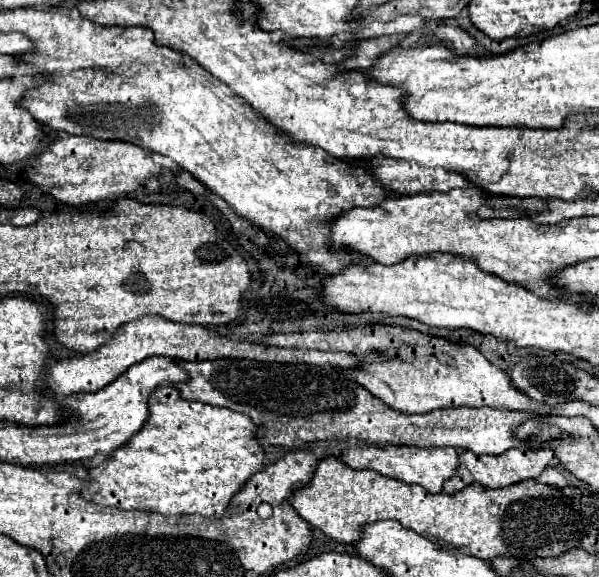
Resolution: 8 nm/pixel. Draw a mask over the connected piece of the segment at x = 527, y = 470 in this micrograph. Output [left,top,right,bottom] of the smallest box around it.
[443,446,553,494]

